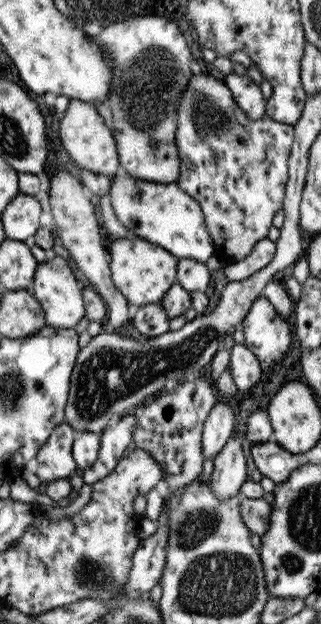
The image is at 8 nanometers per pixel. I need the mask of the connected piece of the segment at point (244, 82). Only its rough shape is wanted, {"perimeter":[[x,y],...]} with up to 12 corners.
{"perimeter":[[246,75],[223,79],[249,120],[264,117],[266,100]]}

